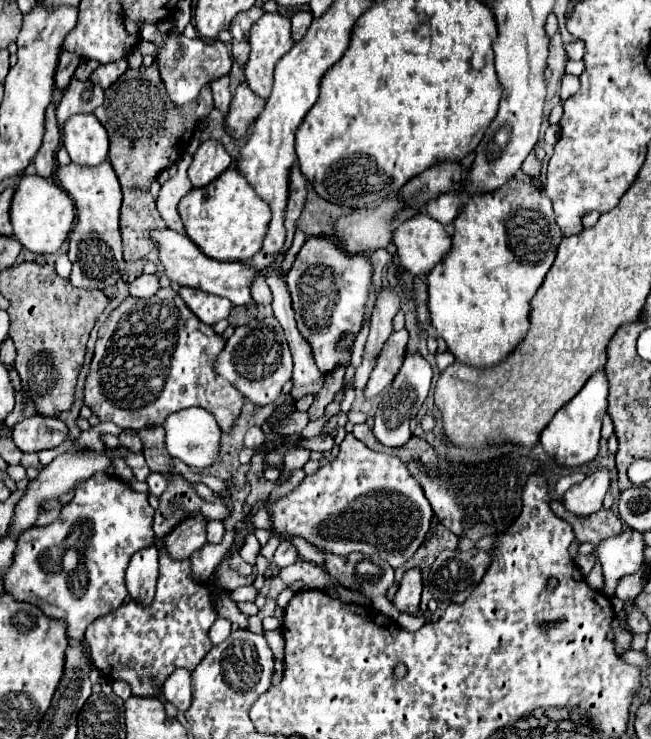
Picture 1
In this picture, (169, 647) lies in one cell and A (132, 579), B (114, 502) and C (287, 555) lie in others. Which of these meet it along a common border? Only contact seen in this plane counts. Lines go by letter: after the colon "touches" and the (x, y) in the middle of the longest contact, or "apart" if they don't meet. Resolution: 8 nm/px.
A: touches (155, 586)
B: touches (102, 615)
C: apart

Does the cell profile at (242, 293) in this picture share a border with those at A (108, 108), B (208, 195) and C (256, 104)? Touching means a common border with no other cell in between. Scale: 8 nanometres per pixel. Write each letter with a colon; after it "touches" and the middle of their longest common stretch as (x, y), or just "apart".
A: touches (153, 238)
B: touches (209, 255)
C: apart

